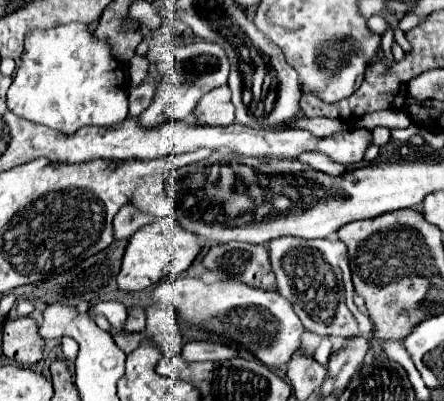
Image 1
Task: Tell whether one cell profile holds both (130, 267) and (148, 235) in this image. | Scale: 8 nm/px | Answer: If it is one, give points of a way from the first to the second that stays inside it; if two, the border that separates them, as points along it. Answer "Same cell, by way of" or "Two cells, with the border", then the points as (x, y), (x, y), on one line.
Same cell, by way of (128, 264)

